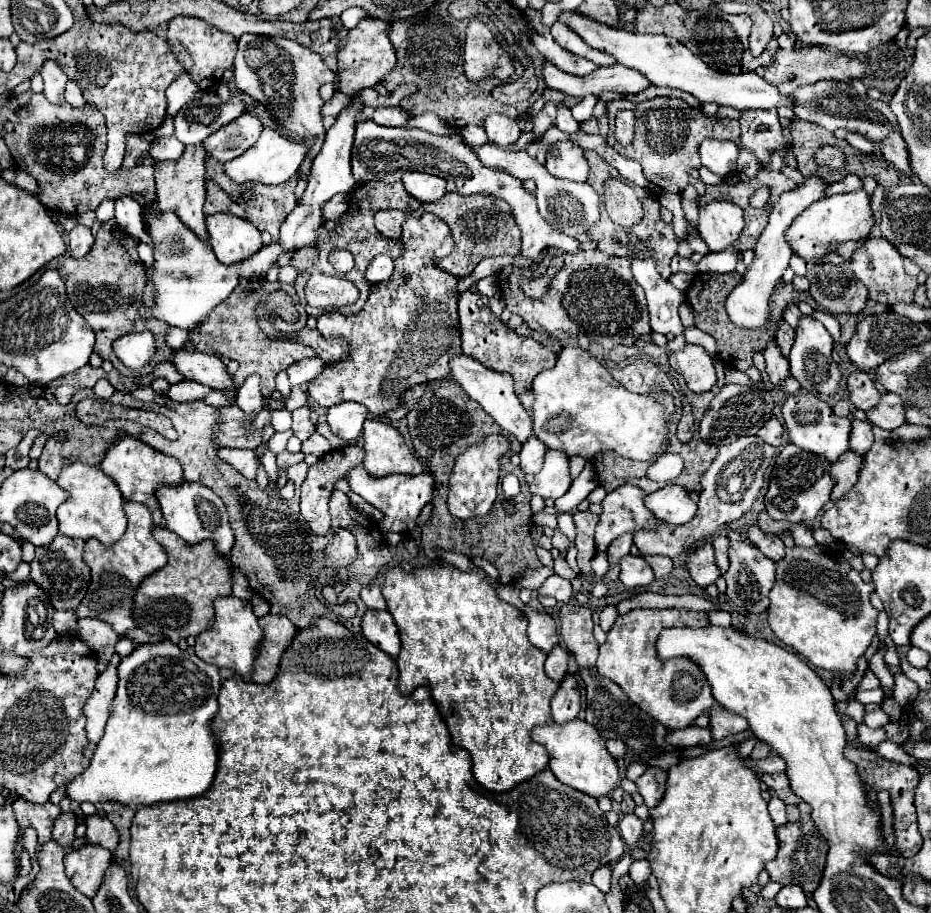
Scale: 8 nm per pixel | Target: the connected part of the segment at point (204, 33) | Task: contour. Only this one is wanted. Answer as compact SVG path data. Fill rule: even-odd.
M174 17L168 23L168 45L176 59L186 67L190 73L192 81L198 83L202 90L213 87L222 79L222 73L232 67L234 55L236 55L236 39L230 37L228 33L222 33L214 29L212 25L204 23L202 19L196 17ZM186 60L190 60L190 65L186 65Z

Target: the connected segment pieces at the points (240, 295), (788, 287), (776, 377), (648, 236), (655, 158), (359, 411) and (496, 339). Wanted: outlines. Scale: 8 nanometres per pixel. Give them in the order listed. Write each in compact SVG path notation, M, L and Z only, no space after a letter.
M248 281L246 287L236 287L230 297L226 301L222 301L222 305L218 305L204 321L198 329L190 331L190 341L196 345L198 351L208 353L208 355L222 355L228 359L236 359L240 363L236 375L234 375L234 383L242 385L244 379L252 373L258 373L262 377L262 393L264 397L272 397L274 389L276 389L276 375L280 371L286 371L292 363L302 361L306 357L316 355L310 347L306 345L298 345L294 341L280 341L274 337L264 335L264 331L258 325L256 319L256 309L260 303L266 303L270 293L276 293L280 289L278 283L266 283L266 281Z
M778 283L772 297L770 297L770 321L777 324L783 317L784 309L792 303L802 303L806 301L816 309L816 301L810 297L808 291L796 291L792 283Z
M772 341L766 349L764 349L764 359L766 359L766 373L770 377L770 383L774 385L774 391L782 393L782 383L786 381L786 377L790 377L788 371L788 359L784 359L776 347L776 343Z
M640 189L640 201L644 205L644 219L640 223L636 223L634 227L626 229L626 227L620 227L620 225L614 225L608 217L608 213L602 209L600 213L600 219L596 221L596 225L588 231L590 239L592 241L598 241L598 249L602 249L606 255L610 257L654 257L656 259L656 265L658 265L658 273L662 277L670 277L670 261L672 257L676 255L676 247L678 247L678 241L674 237L674 231L670 225L662 223L660 221L660 203L654 195L650 195L648 191Z
M656 97L648 99L644 103L632 103L632 101L612 101L608 103L608 113L616 113L618 109L632 109L636 113L636 137L634 143L624 147L616 141L614 129L608 133L608 143L618 149L620 155L636 159L644 175L650 183L660 187L668 193L682 193L684 187L690 183L690 169L700 169L700 157L698 157L698 145L704 139L730 139L736 141L740 135L740 123L736 119L722 119L716 121L714 117L704 117L702 111L692 109L682 99L672 97Z
M340 403L328 409L328 425L332 431L346 439L356 441L362 435L362 425L366 421L366 407L358 403Z
M464 291L458 297L458 315L460 315L460 337L462 337L462 351L480 361L484 367L490 367L498 373L510 373L514 377L514 389L518 393L518 399L526 409L532 409L532 391L526 389L528 383L532 383L532 377L536 377L540 371L550 369L556 365L558 355L554 351L548 351L532 337L522 337L516 331L508 329L506 323L500 321L498 315L494 315L480 295L476 291Z

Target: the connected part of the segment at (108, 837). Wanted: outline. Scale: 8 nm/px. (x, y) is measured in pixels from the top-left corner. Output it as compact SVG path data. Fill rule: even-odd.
M90 815L84 819L86 823L86 845L100 845L104 849L114 851L118 845L118 833L110 819L100 815Z

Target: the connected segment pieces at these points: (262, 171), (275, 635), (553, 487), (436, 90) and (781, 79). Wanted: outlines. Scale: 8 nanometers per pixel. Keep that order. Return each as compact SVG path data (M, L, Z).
M264 129L260 139L252 145L250 151L246 151L242 157L236 157L230 163L224 163L224 173L236 183L258 181L258 183L264 183L264 185L282 185L298 173L298 167L304 161L304 157L306 157L304 145L282 137L274 129Z
M272 613L260 619L260 627L264 631L264 641L262 641L260 657L254 665L252 681L270 683L278 673L282 653L286 653L286 649L294 641L296 627L290 623L286 615L272 615Z
M550 449L546 453L544 467L534 475L534 481L530 483L530 493L544 499L558 499L568 491L570 483L572 481L568 475L568 455Z
M436 7L434 11L426 11L420 17L408 21L390 21L388 37L396 47L398 65L382 79L382 85L388 91L394 91L398 85L410 83L416 85L418 91L400 101L400 107L410 115L436 113L446 121L446 125L464 127L464 125L482 125L490 113L504 113L508 117L520 117L528 111L530 101L526 101L526 109L518 105L502 105L490 97L490 89L494 87L494 79L486 77L482 81L468 81L462 71L462 49L464 49L464 29L468 21L458 21L448 15L446 7Z
M802 47L802 49L794 49L794 51L778 49L774 61L766 67L766 73L764 73L764 79L768 83L772 83L774 87L782 89L782 95L790 95L798 87L814 85L824 79L852 83L852 81L864 79L864 77L866 77L866 65L860 59L844 55L844 53L832 53L832 51L820 49L820 47Z

